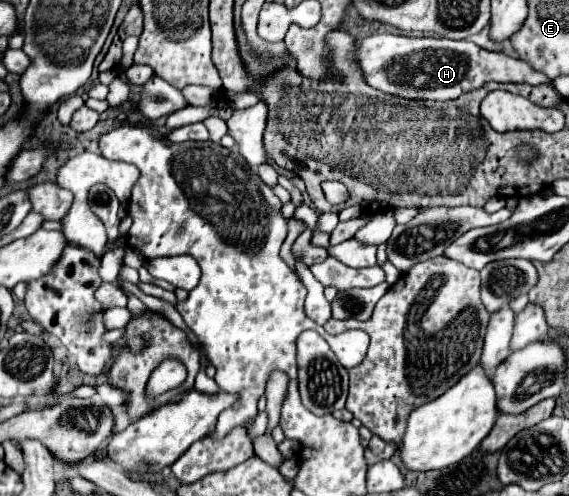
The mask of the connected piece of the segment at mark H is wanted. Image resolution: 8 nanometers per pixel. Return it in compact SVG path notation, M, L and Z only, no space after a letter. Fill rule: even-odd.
M376 34L370 38L364 38L356 44L358 48L358 60L360 66L370 82L370 86L386 92L386 94L394 94L394 96L402 96L402 98L412 98L412 100L450 100L450 98L458 98L460 94L464 94L466 90L474 90L478 86L482 86L484 82L496 80L496 82L526 82L526 84L550 84L550 80L546 78L546 74L536 72L534 68L530 68L526 62L506 56L502 52L490 52L484 48L478 48L474 42L468 40L446 40L446 38L408 38L408 36L398 36L398 34Z

